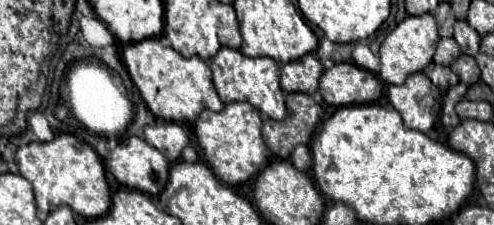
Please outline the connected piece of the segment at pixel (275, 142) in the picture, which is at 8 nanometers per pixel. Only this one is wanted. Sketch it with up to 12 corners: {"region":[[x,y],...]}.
{"region":[[288,93],[288,117],[266,119],[264,143],[280,159],[310,143],[322,107]]}

